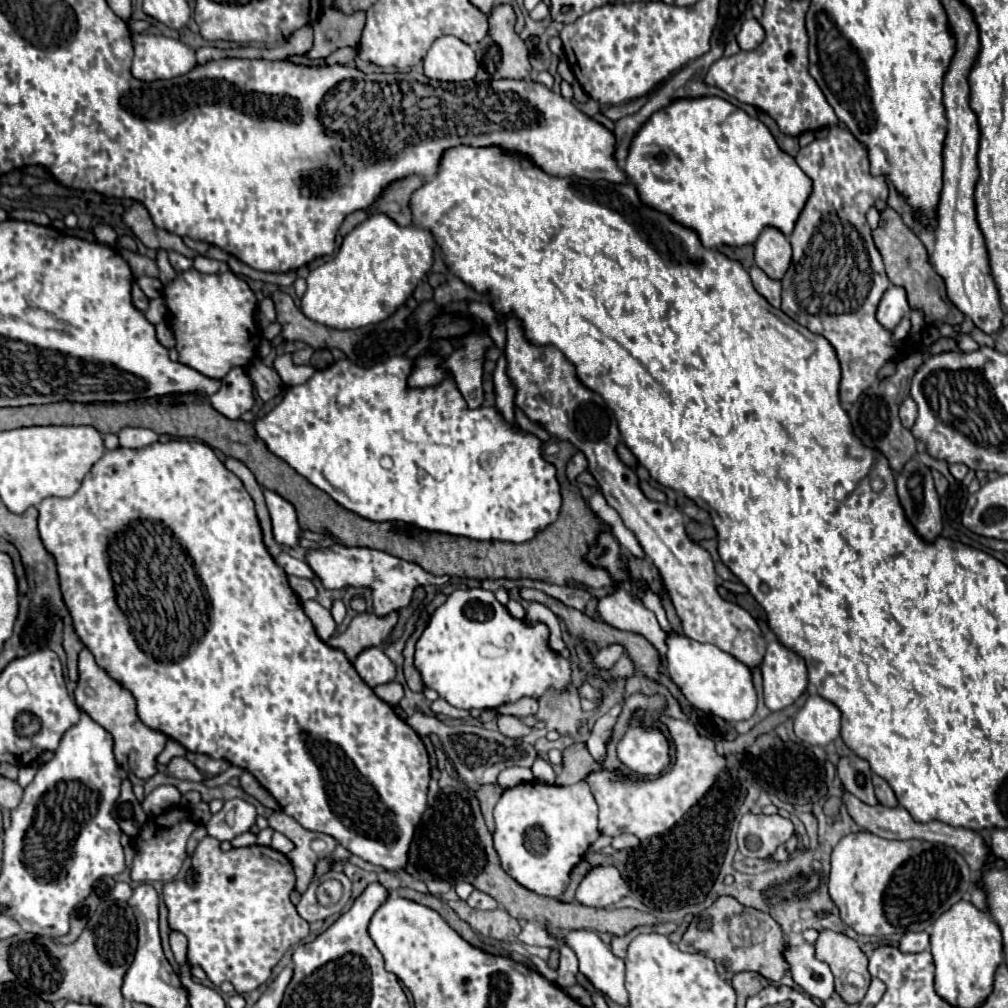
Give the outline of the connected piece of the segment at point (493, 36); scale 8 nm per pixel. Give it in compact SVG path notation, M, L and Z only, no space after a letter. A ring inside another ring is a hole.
M496 5L488 17L488 35L476 45L476 59L480 69L490 79L524 79L530 75L530 61L526 53L526 43L514 31L514 11L510 5Z

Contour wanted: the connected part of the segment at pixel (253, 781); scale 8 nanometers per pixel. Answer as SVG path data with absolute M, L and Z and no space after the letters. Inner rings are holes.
M244 771L242 773L242 777L240 777L240 785L242 785L242 789L248 793L248 795L252 795L252 797L256 797L264 807L270 807L270 809L280 809L280 805L278 805L278 801L258 783L258 779L252 775L252 773L248 773L248 771Z

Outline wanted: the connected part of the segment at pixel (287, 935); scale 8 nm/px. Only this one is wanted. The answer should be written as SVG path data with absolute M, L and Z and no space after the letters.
M204 837L192 855L192 883L188 879L164 885L168 925L188 939L186 963L204 969L218 987L230 981L238 995L250 993L268 981L284 951L308 935L308 923L290 903L296 875L290 859L270 847L250 845L220 851L220 841Z

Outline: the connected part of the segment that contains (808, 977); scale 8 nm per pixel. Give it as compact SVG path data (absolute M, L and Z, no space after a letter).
M788 945L786 961L790 963L790 973L794 981L812 997L826 1001L834 993L834 975L830 967L814 957L814 947L804 945Z

